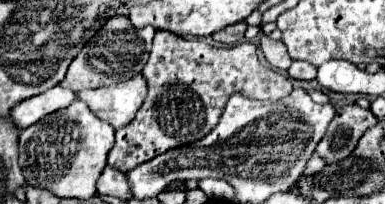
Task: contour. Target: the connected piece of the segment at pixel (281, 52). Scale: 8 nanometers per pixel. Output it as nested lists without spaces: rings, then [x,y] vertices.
[[[262,34],[262,38],[260,38],[260,48],[262,48],[266,60],[268,60],[274,68],[288,68],[288,66],[290,66],[292,58],[288,56],[284,42],[272,40],[270,36]]]

